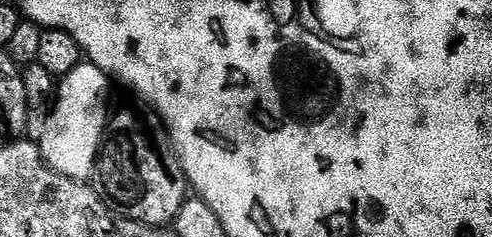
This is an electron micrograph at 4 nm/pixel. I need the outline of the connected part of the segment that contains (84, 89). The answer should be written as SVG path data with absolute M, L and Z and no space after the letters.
M83 61L57 84L50 116L37 140L42 160L56 173L69 179L86 181L95 174L102 136L106 133L108 110L106 98L110 95L111 80L95 63Z

